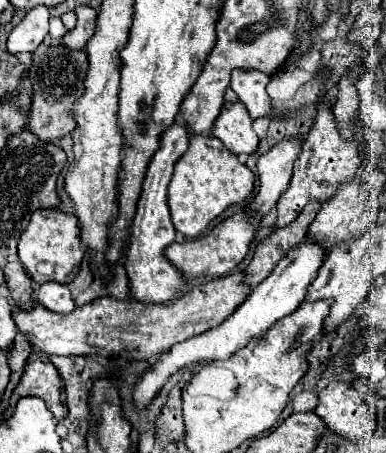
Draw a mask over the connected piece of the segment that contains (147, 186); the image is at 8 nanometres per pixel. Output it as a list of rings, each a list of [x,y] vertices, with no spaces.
[[[174,123],[172,127],[168,127],[162,135],[160,141],[160,149],[156,151],[156,155],[152,157],[150,165],[148,165],[148,173],[144,179],[144,187],[142,187],[142,195],[138,201],[138,211],[136,217],[132,221],[132,237],[130,237],[130,247],[126,253],[126,273],[128,273],[128,287],[134,299],[142,301],[142,303],[166,303],[170,301],[174,295],[182,295],[180,289],[184,289],[186,281],[182,277],[182,273],[170,265],[170,261],[164,257],[164,249],[174,243],[176,237],[176,229],[170,221],[170,211],[168,211],[168,203],[166,203],[166,189],[174,171],[174,163],[184,155],[184,151],[188,149],[188,133],[184,125]]]

